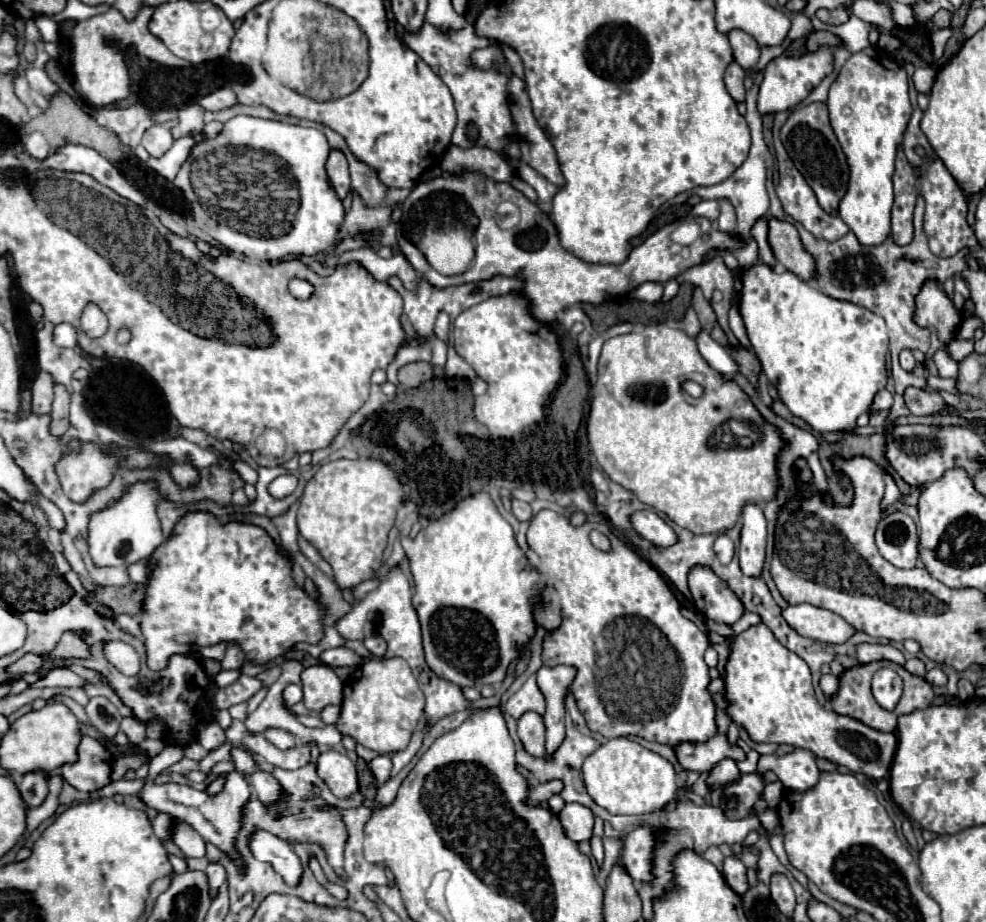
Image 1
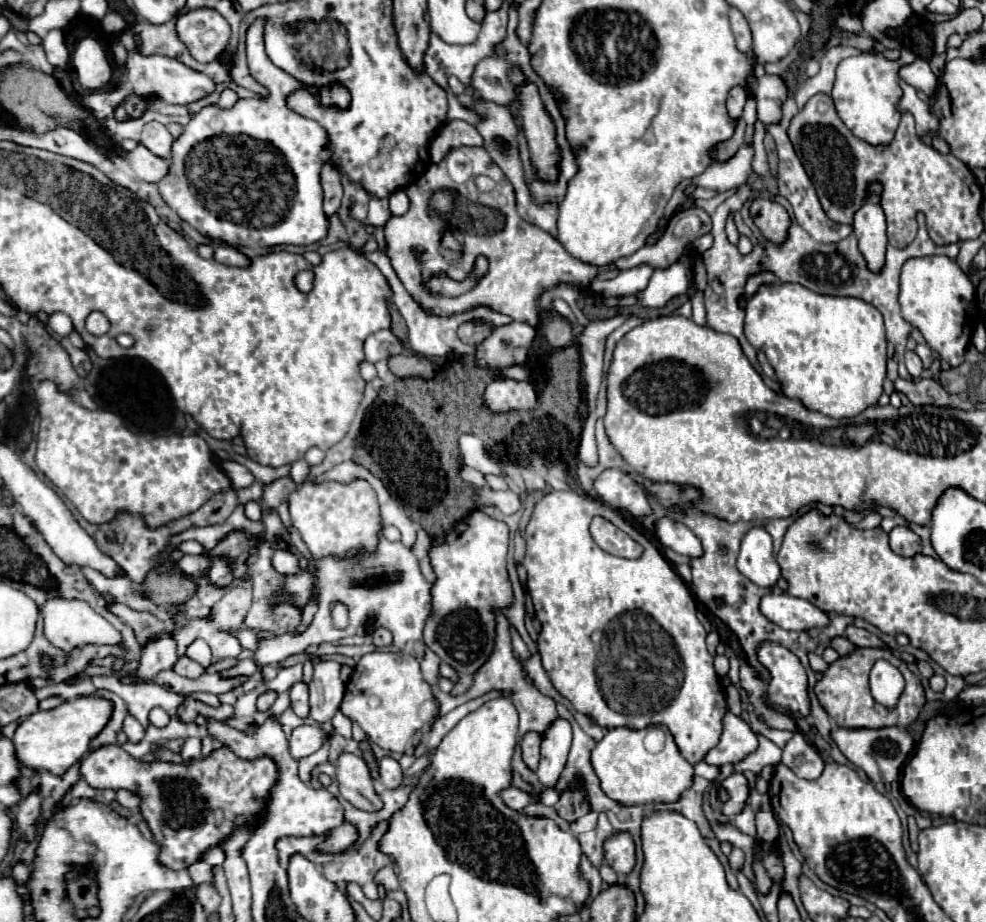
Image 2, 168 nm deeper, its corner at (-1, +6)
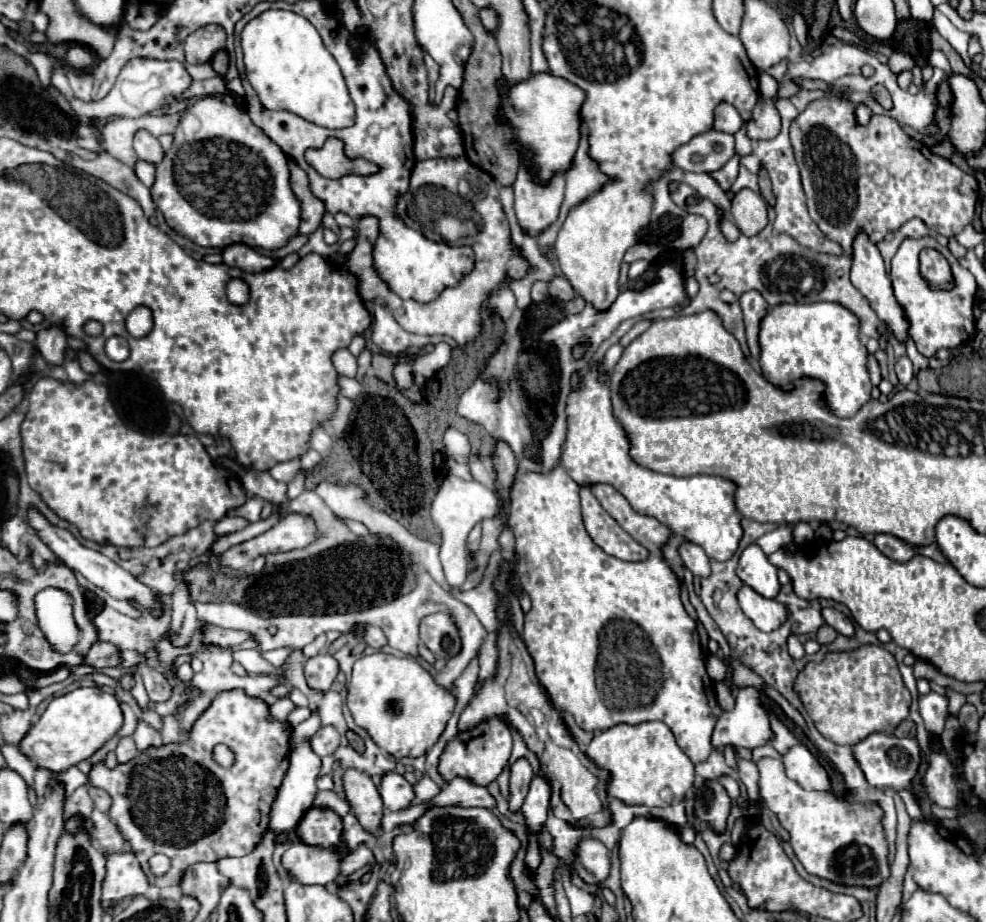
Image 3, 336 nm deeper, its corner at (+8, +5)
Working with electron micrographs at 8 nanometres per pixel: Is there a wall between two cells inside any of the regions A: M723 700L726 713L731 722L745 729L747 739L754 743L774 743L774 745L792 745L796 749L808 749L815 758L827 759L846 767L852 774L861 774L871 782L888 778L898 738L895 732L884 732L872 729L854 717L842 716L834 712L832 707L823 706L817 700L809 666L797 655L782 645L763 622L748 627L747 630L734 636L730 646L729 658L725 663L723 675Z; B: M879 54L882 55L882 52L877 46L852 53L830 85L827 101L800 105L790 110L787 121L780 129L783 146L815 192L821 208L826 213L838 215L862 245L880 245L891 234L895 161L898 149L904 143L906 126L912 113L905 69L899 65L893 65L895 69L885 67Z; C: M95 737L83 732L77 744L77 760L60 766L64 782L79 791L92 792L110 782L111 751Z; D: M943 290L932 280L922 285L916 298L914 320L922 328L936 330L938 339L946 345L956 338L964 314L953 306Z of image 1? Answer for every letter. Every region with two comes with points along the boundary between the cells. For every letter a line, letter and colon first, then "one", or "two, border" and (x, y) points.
A: one
B: two, border (826, 102), (829, 124), (844, 154), (848, 169), (846, 189), (838, 203), (838, 214)
C: one
D: one

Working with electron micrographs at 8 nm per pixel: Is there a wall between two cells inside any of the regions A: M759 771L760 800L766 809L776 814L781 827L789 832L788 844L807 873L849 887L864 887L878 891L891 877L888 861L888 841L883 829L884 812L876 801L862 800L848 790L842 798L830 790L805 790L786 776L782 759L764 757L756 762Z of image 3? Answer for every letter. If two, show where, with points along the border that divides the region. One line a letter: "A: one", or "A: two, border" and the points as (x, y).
A: one

